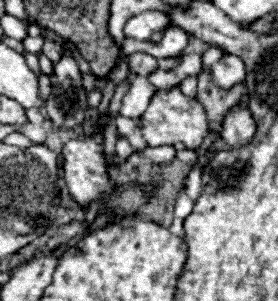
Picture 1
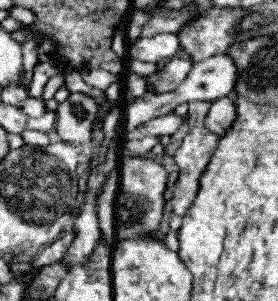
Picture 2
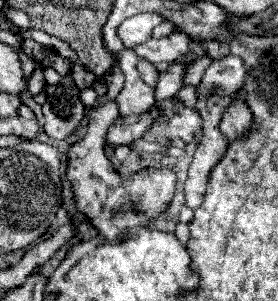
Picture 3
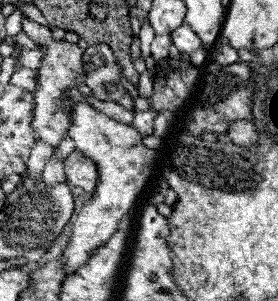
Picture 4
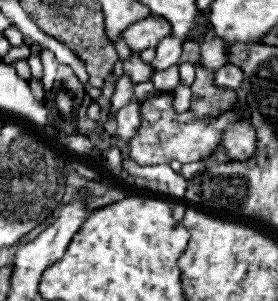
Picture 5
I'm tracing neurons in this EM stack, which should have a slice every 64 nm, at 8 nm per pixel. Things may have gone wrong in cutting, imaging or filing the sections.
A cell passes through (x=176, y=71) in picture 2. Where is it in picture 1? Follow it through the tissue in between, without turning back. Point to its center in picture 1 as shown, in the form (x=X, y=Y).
(x=215, y=53)

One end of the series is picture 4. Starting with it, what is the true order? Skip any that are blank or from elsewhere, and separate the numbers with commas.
4, 5, 1, 3, 2

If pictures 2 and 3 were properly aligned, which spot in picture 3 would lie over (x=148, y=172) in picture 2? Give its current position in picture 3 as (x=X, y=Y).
(x=162, y=173)

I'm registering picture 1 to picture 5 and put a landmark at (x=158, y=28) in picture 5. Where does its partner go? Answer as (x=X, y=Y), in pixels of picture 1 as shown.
(x=163, y=16)

